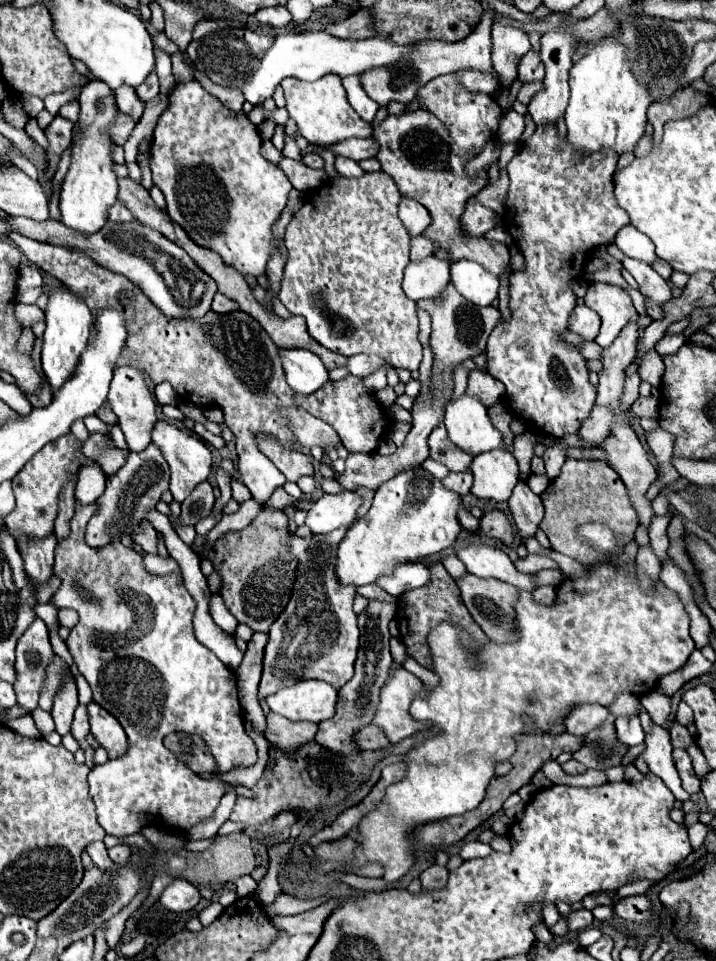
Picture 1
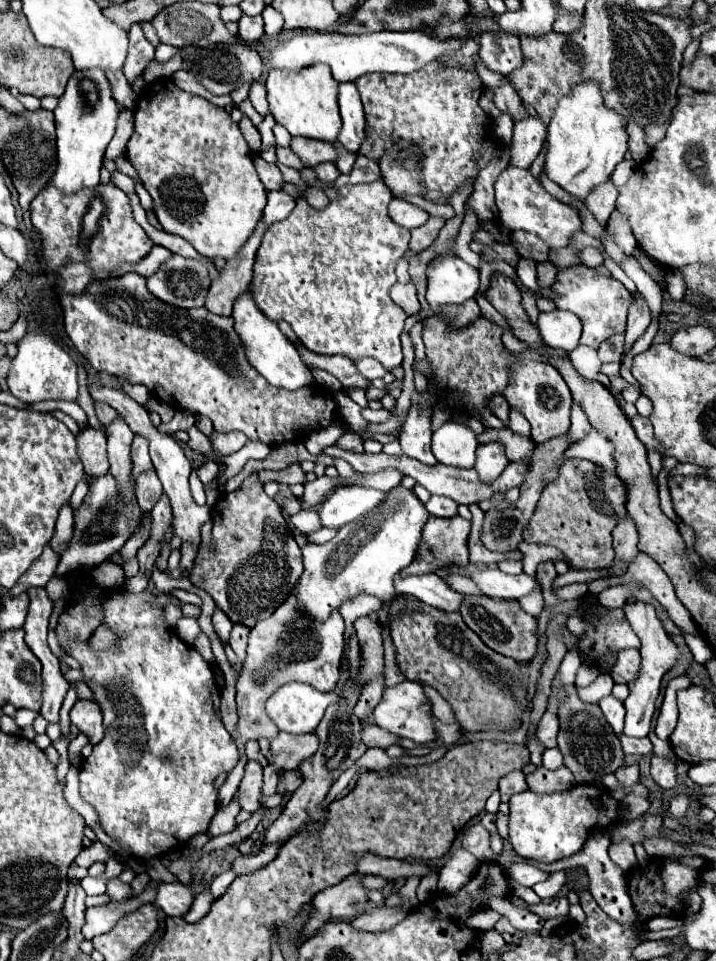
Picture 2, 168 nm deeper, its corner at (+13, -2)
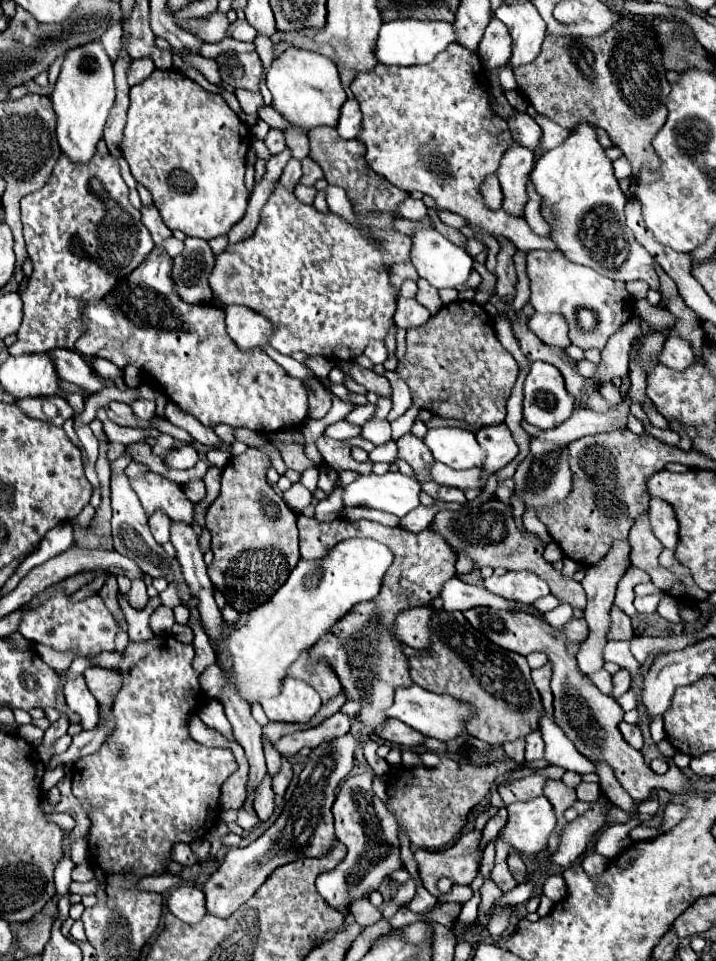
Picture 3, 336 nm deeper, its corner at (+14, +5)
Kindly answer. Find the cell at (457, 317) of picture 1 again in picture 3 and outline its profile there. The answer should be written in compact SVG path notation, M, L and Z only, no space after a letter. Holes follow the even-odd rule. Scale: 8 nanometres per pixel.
M406 433L402 435L398 441L398 459L406 461L412 471L414 471L414 477L418 481L430 481L430 469L434 465L434 457L430 455L430 449L424 445L424 441L420 441L418 437Z

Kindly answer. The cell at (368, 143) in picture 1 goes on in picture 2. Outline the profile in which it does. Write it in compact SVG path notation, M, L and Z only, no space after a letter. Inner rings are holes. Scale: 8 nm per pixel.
M293 138L291 140L291 150L301 158L301 162L309 168L327 162L327 160L337 160L339 152L333 142L325 140L311 140L311 138Z

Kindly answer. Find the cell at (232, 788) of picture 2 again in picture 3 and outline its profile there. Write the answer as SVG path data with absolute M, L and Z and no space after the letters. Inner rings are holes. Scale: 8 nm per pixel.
M216 699L206 701L206 703L204 703L204 707L200 707L200 709L196 711L196 715L198 715L198 717L200 717L208 727L212 727L212 729L220 731L226 739L234 741L230 721L226 719L226 715L224 715L224 707L222 707L222 703L220 703L220 701L216 701Z

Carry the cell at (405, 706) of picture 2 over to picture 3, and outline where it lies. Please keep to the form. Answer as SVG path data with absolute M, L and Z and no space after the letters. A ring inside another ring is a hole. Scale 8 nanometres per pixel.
M412 685L412 687L406 687L406 689L400 687L396 691L394 705L390 709L386 709L386 715L404 721L406 725L420 731L426 737L434 737L434 739L440 739L440 741L450 741L450 739L456 739L458 735L464 733L466 723L474 717L474 711L476 709L470 703L462 703L462 701L450 697L450 695L438 695L438 693L426 691L418 685Z

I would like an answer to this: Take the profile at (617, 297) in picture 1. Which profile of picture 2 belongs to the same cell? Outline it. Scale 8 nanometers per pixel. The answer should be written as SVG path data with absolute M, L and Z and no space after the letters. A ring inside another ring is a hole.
M581 264L581 266L559 270L557 280L551 288L555 292L553 302L557 304L557 308L569 310L581 318L581 322L583 322L583 336L579 340L581 344L591 346L591 348L599 348L599 344L603 340L611 338L613 334L625 332L627 308L631 304L631 292L619 280L609 278L609 276L601 276L593 268L587 268Z

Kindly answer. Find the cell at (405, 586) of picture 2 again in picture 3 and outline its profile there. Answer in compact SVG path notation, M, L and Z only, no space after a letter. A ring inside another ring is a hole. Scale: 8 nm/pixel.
M452 577L440 597L444 599L444 609L446 611L466 611L472 607L492 607L492 609L506 609L506 611L536 611L534 605L520 605L516 601L506 601L494 593L490 593L484 587L474 587L458 577Z

